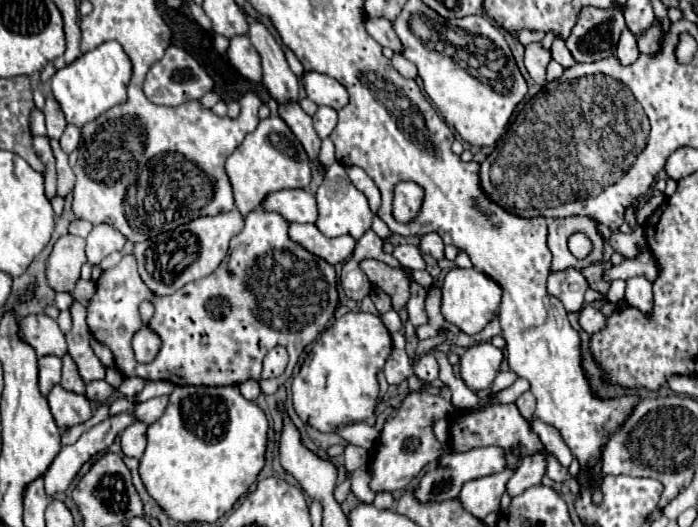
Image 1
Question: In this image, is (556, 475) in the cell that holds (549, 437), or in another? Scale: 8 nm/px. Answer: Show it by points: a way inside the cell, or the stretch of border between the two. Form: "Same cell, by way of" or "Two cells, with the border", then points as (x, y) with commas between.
Two cells, with the border (547, 453), (555, 455), (555, 457), (557, 457), (557, 459), (559, 460), (559, 463), (561, 463), (561, 465), (568, 469)

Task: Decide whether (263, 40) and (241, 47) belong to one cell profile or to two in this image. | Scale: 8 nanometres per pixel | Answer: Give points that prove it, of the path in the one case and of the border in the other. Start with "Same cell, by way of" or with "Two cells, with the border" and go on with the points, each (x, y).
Two cells, with the border (248, 36), (251, 40), (251, 43), (253, 43), (255, 49), (257, 49), (262, 59), (262, 83)

